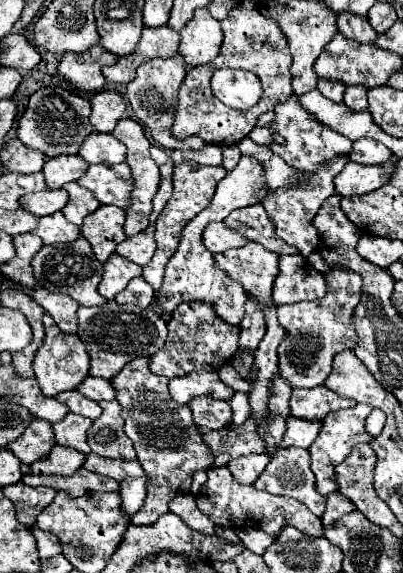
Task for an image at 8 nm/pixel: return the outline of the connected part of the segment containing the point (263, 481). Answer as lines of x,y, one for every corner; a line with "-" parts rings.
297,447
279,449
255,481
257,489
301,501
317,517
325,513
325,497
315,491
315,475
309,469
309,451

